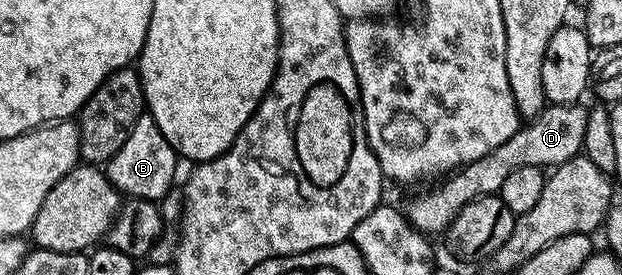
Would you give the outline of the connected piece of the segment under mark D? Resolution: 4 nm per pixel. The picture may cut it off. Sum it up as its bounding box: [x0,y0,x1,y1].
[407,102,589,237]

